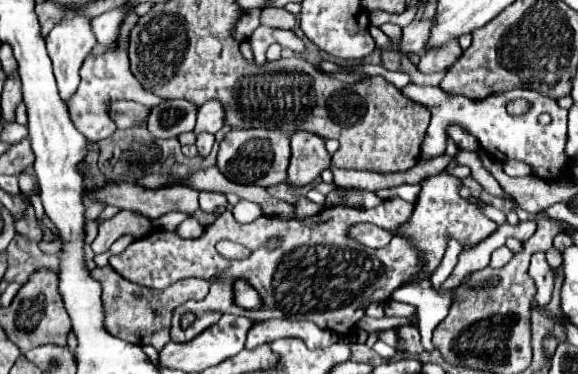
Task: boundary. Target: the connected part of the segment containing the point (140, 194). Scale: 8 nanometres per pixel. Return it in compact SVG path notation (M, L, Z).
M106 184L98 190L88 190L88 196L124 210L138 210L146 218L156 220L168 212L180 210L194 214L198 210L198 190L184 184L164 188L142 188L138 184Z

